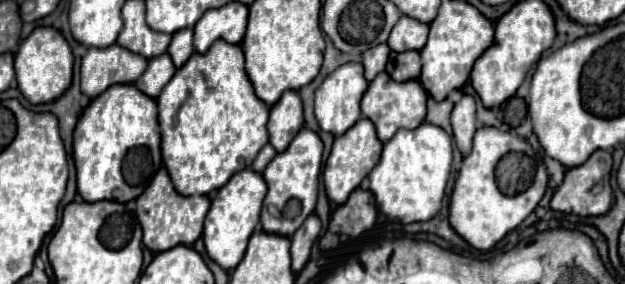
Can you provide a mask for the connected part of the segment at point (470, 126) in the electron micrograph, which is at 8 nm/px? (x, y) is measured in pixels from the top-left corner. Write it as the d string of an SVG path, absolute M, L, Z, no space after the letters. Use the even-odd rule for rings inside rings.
M464 94L462 100L454 106L450 122L452 122L456 146L466 156L472 148L472 136L476 132L476 104L470 94Z

